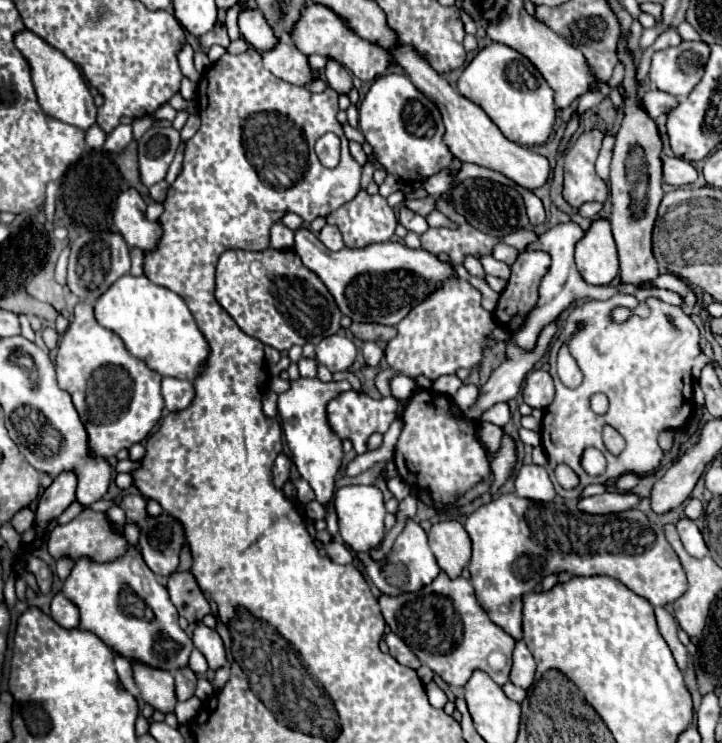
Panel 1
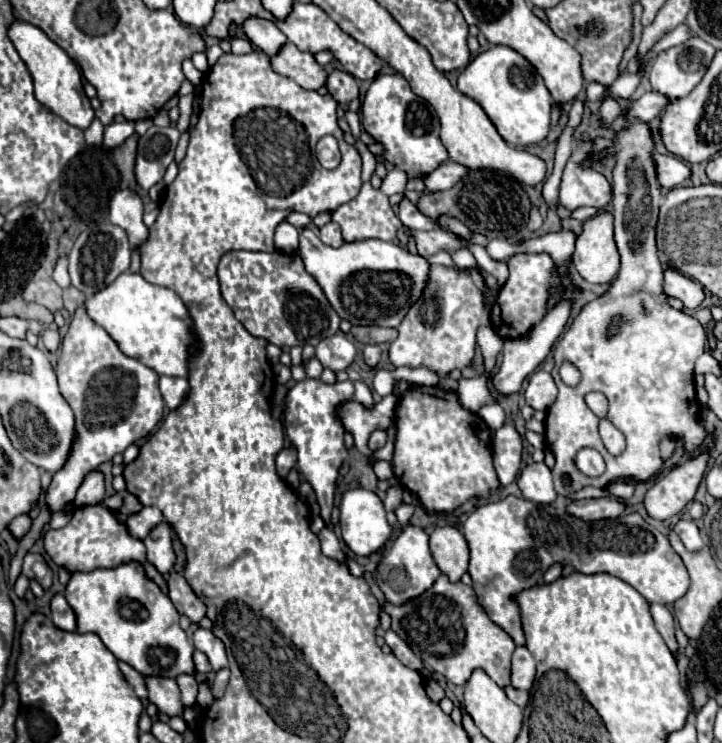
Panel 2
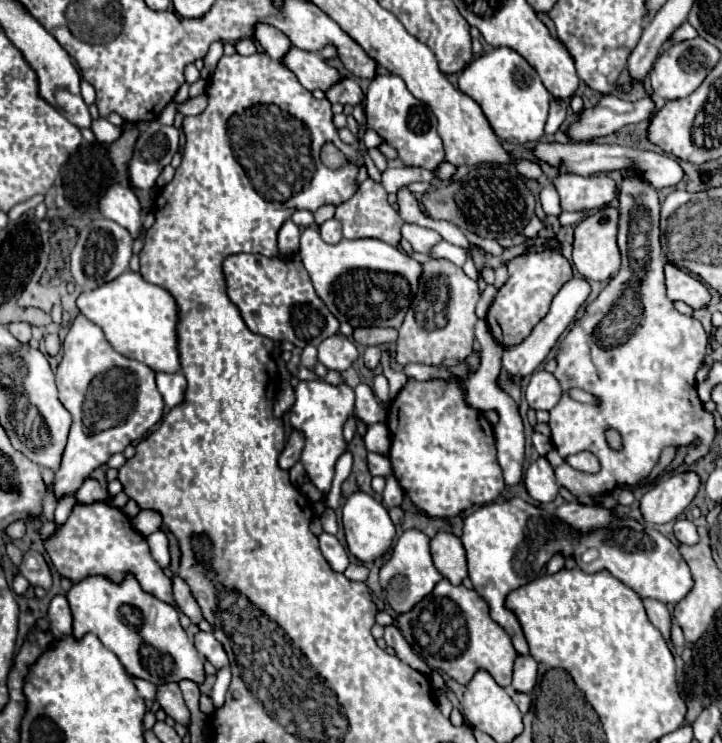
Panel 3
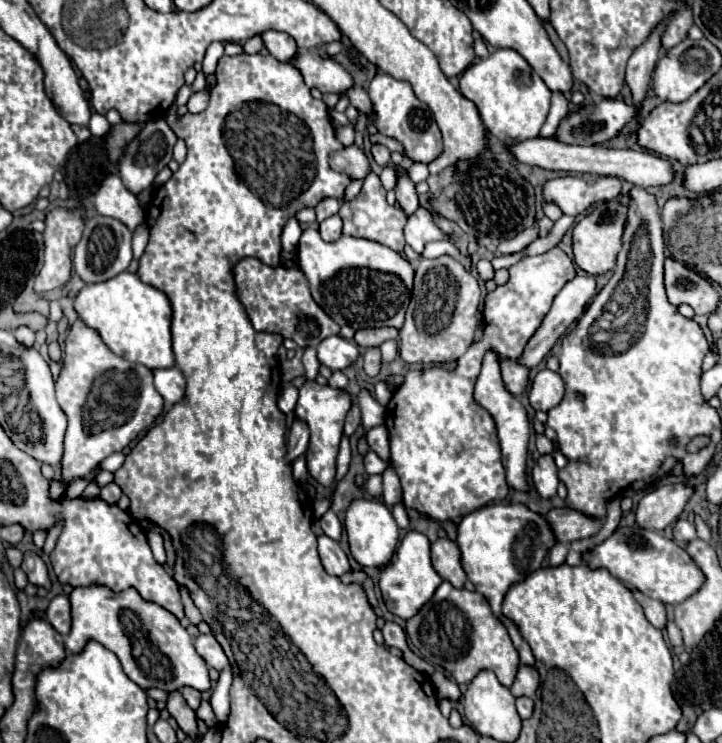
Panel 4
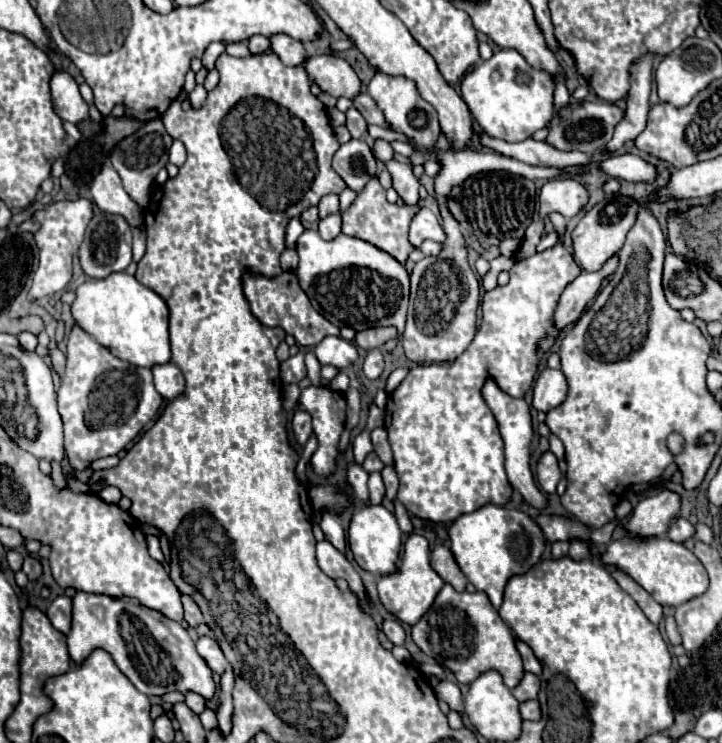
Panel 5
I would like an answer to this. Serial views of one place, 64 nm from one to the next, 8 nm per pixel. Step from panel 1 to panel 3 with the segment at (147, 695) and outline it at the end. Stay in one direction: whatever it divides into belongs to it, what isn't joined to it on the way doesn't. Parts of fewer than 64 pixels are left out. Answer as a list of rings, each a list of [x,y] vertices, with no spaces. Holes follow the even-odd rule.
[[[164,684],[158,686],[158,702],[164,708],[164,712],[174,718],[178,724],[188,726],[190,724],[190,710],[186,708],[186,702],[182,700],[182,692],[178,684]]]

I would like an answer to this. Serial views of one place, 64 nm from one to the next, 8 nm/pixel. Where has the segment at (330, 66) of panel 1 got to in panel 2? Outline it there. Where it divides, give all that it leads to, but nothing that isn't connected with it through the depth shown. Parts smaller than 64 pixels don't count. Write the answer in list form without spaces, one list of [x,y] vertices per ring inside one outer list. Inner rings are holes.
[[[330,72],[328,76],[328,94],[338,100],[338,104],[350,104],[354,98],[358,98],[358,84],[354,76],[348,72]]]

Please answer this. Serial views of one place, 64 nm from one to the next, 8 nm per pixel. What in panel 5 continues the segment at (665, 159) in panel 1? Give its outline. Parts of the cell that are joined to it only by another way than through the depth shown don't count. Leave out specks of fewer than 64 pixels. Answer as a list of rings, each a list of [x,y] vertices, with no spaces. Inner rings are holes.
[[[478,134],[478,140],[484,148],[494,150],[498,154],[516,158],[520,162],[526,164],[534,164],[534,166],[556,166],[556,168],[564,168],[564,166],[586,166],[590,164],[590,158],[582,152],[562,152],[546,142],[536,142],[532,138],[526,138],[522,142],[506,142],[506,140],[498,140],[492,138],[488,134]],[[632,154],[606,156],[600,162],[600,168],[610,176],[616,176],[628,182],[654,182],[656,178],[656,168]]]

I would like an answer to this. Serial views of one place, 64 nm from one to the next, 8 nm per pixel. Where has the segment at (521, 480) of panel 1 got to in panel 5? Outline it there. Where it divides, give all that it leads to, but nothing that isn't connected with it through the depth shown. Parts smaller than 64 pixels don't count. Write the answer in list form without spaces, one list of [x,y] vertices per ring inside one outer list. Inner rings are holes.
[[[544,452],[536,466],[536,480],[538,480],[540,488],[546,494],[554,494],[560,478],[562,478],[562,472],[558,468],[558,458],[552,452]]]

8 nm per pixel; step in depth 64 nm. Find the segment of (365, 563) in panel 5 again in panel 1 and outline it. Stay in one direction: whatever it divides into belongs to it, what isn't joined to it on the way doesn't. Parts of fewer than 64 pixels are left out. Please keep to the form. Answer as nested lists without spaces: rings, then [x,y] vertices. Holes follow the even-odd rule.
[[[344,486],[334,494],[334,510],[338,514],[342,540],[356,554],[368,552],[384,540],[384,536],[386,536],[386,530],[384,530],[386,508],[384,508],[382,492],[378,488],[374,488],[374,486]]]

